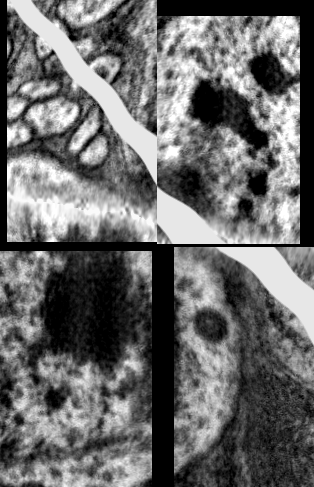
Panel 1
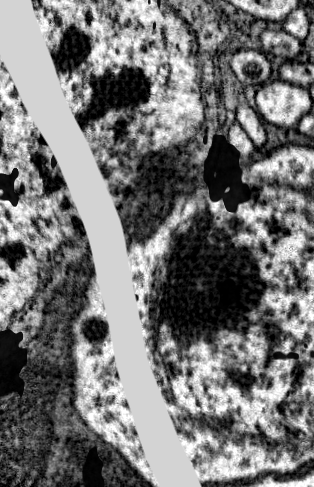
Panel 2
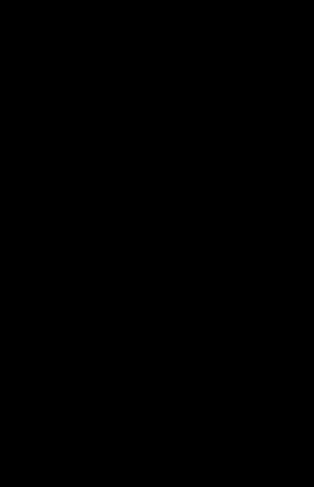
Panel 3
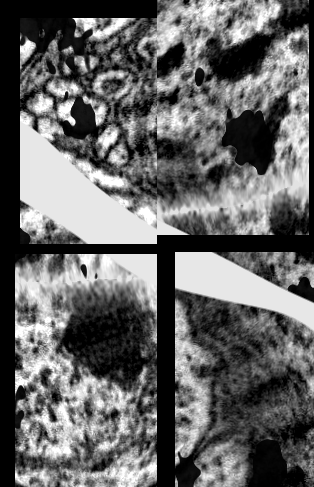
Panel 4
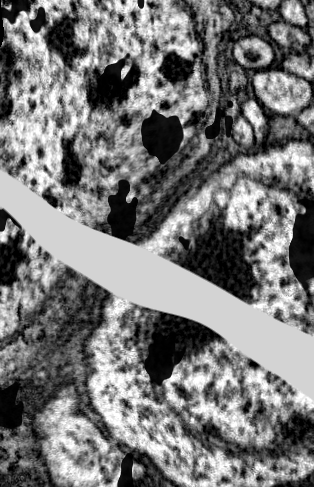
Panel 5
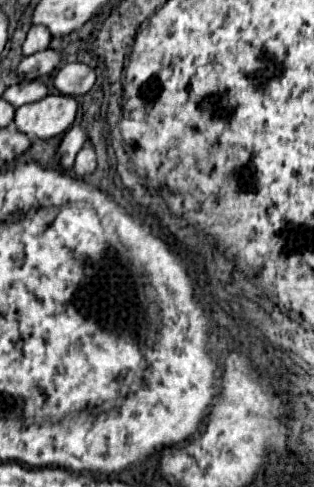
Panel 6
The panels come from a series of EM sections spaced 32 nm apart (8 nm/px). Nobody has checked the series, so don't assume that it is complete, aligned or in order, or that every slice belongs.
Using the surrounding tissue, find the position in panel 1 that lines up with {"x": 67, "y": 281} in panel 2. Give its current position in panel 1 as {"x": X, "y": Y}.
{"x": 237, "y": 284}

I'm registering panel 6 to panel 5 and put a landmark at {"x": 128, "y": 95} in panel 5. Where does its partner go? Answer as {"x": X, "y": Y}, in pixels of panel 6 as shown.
{"x": 193, "y": 108}

